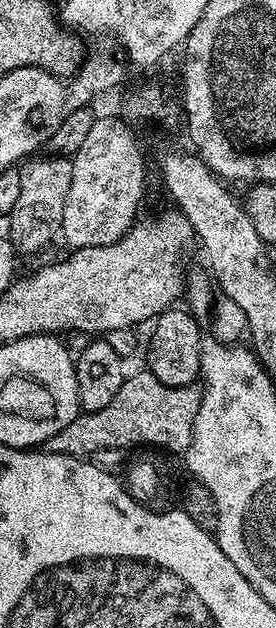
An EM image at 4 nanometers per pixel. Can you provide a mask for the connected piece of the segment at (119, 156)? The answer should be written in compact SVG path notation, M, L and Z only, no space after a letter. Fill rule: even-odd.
M100 115L93 122L85 142L70 157L73 166L73 182L69 182L69 194L65 194L65 214L61 218L61 236L71 243L72 249L89 246L105 246L130 230L140 215L139 203L143 200L143 183L147 172L143 169L143 152L135 141L132 125L119 119L118 115Z

